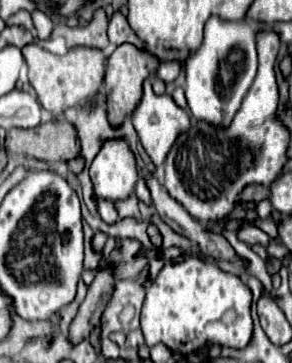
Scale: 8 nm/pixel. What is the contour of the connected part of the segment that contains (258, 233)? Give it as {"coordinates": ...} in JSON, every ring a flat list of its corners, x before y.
{"coordinates":[[247,225,247,227,243,227,243,229,239,231,239,239,245,241,247,245,255,245,255,243,259,243,259,245,263,245,263,247,267,247,269,243,275,241,273,237,269,237,265,231,261,231,261,229,255,227,255,225]]}

